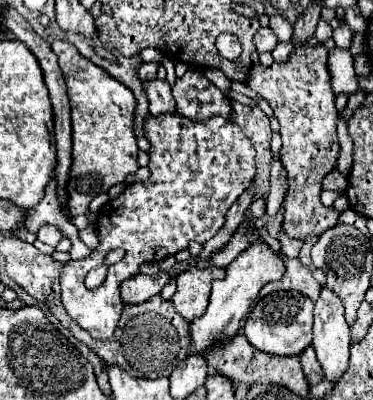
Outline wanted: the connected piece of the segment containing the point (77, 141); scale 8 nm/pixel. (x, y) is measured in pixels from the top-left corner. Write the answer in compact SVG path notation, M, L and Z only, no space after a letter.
M54 40L50 48L58 56L70 100L72 166L66 184L66 208L72 216L78 216L88 212L88 204L94 196L108 192L116 184L122 184L128 174L138 170L138 146L132 130L132 110L136 100L124 84L112 80L110 74L104 74L102 68L80 56L80 52L70 42Z

